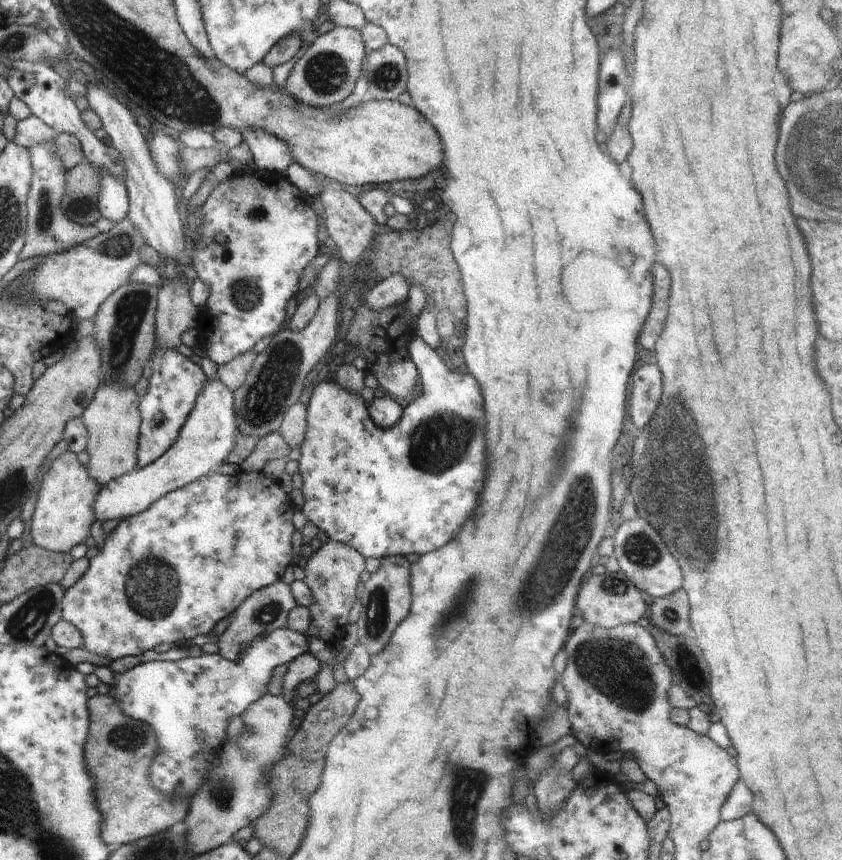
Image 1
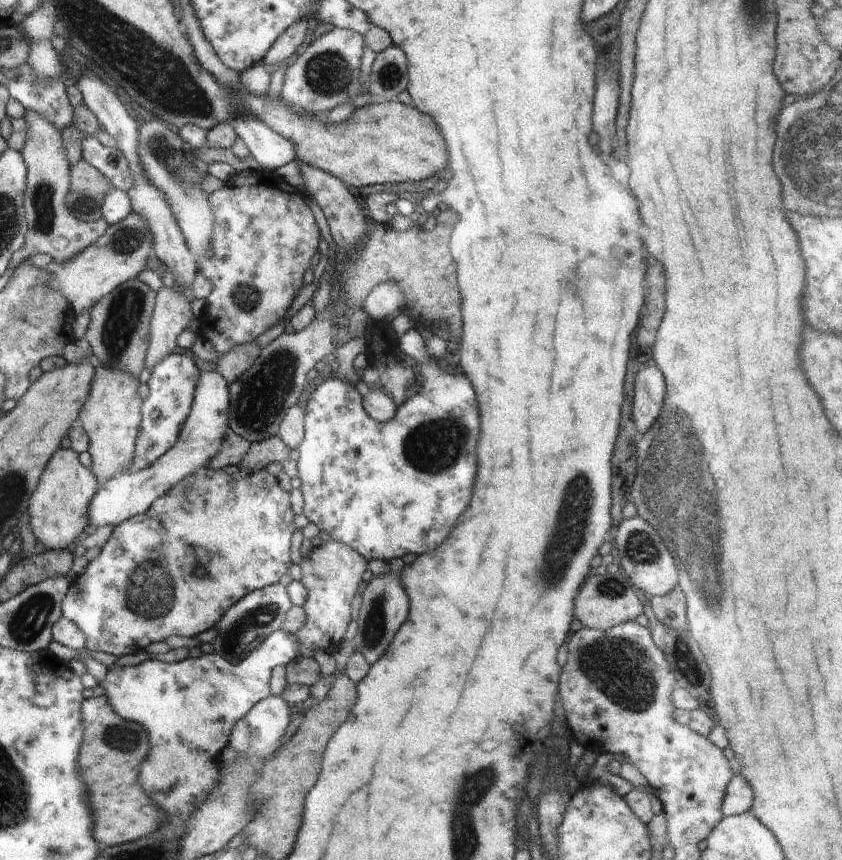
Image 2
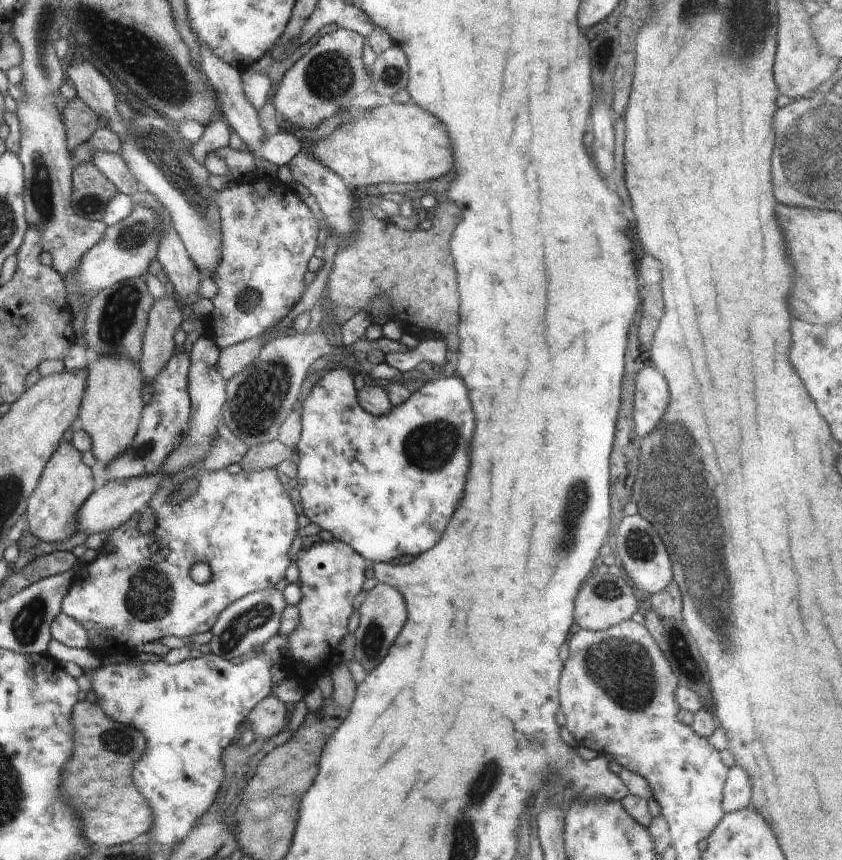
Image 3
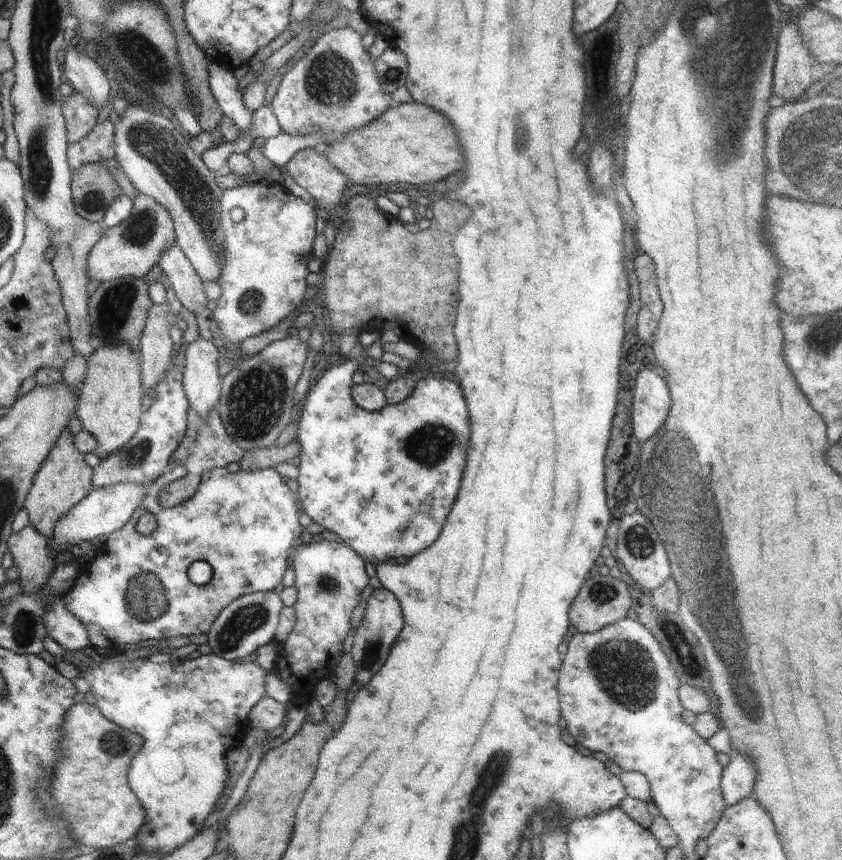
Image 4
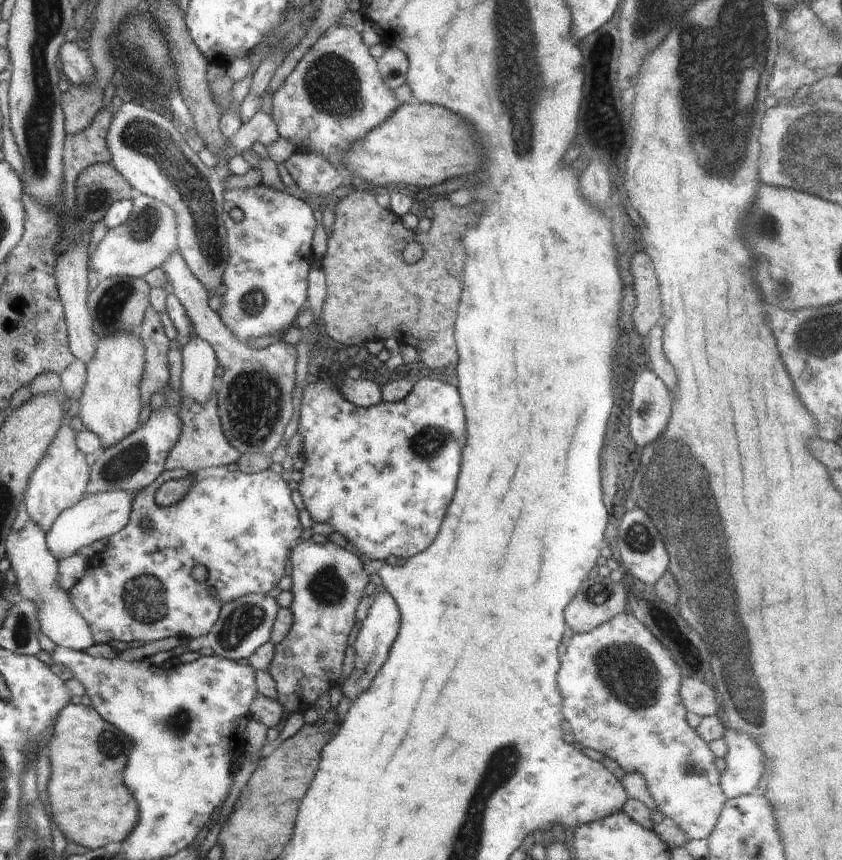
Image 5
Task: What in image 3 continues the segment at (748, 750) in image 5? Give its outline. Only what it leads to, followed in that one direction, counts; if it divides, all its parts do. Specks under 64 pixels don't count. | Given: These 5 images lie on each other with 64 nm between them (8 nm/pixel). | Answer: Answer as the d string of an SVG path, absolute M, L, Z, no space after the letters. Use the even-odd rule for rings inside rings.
M740 766L728 769L723 786L722 806L726 813L742 810L750 804L750 778Z

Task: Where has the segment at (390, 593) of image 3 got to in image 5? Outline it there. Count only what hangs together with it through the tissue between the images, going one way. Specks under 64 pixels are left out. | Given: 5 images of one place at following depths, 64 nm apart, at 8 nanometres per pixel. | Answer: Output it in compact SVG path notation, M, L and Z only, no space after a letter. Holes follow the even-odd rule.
M388 592L378 593L374 598L375 601L369 608L366 618L362 621L362 627L353 645L355 648L355 667L347 676L347 679L343 683L340 683L345 696L345 702L347 703L354 702L370 686L372 678L378 672L378 668L386 662L388 648L394 642L396 632L398 632L400 614L398 614L398 608L396 608L396 601Z

